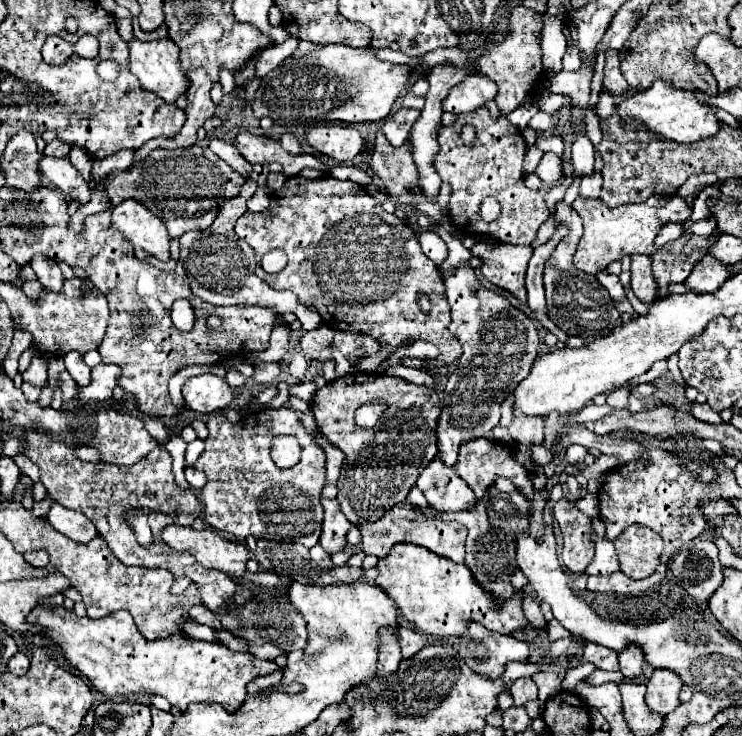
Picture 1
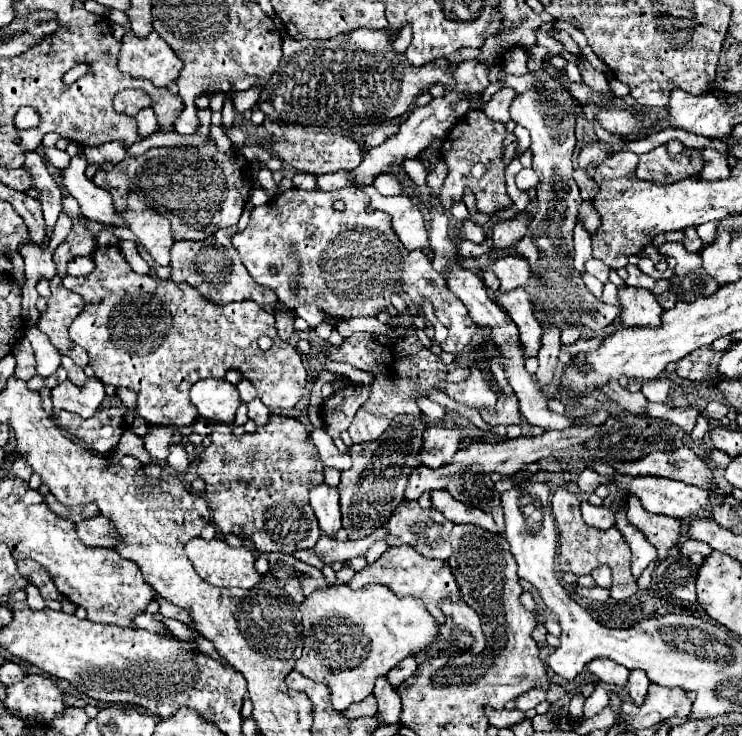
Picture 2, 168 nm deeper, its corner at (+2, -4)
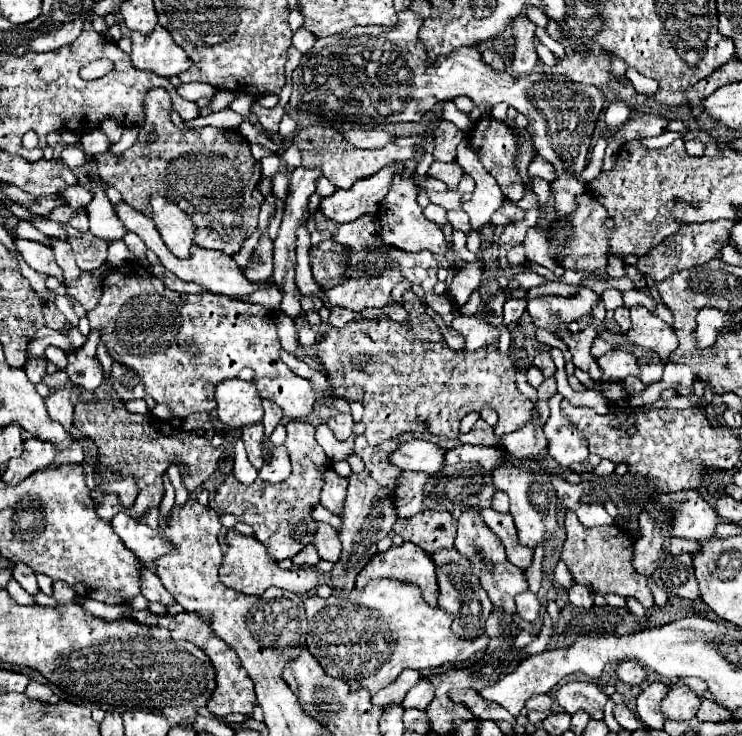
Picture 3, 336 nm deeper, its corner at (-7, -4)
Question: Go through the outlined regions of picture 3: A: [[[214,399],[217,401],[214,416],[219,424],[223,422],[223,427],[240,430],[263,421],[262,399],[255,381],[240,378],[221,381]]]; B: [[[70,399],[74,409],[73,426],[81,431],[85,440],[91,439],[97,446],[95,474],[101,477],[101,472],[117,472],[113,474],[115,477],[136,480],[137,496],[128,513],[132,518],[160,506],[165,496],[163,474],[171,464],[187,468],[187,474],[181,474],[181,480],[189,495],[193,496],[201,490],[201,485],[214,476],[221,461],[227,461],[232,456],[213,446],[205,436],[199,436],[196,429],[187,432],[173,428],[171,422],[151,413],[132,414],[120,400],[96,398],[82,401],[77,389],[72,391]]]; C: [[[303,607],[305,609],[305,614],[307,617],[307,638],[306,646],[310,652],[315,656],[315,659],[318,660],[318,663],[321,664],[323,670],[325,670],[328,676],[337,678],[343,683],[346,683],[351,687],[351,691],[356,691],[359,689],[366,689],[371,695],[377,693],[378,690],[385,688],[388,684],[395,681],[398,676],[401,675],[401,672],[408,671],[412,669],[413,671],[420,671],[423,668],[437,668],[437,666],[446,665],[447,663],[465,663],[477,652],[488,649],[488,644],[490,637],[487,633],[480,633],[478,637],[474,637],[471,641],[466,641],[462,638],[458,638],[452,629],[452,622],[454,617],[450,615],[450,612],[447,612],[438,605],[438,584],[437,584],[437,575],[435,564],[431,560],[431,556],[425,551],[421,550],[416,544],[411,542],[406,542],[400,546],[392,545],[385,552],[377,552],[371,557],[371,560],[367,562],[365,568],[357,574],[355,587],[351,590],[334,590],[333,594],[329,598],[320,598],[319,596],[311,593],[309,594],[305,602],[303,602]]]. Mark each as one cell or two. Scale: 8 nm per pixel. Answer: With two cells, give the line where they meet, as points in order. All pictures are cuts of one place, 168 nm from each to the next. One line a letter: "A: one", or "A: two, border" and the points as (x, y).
A: one
B: one
C: two, border (354, 587), (362, 587), (377, 577), (406, 580), (417, 586), (426, 602), (438, 605)

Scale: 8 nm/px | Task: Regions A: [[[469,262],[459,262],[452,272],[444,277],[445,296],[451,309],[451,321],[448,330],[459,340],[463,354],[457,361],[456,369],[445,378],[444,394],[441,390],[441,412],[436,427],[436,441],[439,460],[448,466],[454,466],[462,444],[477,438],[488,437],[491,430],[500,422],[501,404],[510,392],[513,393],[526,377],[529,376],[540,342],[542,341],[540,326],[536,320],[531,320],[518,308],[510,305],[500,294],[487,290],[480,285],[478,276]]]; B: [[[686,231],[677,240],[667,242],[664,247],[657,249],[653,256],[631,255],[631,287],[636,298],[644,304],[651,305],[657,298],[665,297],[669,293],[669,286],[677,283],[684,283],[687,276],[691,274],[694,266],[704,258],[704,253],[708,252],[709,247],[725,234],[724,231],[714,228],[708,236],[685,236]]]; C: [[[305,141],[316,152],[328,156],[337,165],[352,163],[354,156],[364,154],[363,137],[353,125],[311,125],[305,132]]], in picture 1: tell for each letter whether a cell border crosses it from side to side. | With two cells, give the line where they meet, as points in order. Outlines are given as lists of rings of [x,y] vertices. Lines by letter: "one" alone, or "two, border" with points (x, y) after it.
A: one
B: two, border (651, 257), (650, 267), (653, 278), (657, 283), (657, 297)
C: one

